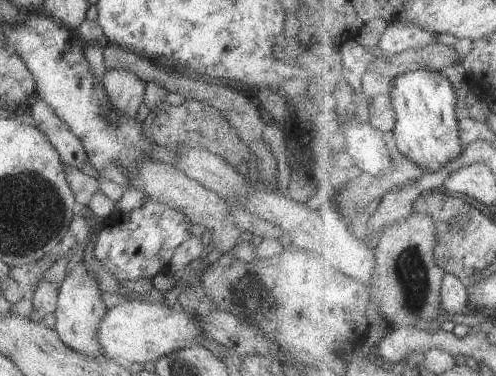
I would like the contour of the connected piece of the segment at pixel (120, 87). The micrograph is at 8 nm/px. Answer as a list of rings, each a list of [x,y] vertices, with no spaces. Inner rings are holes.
[[[107,69],[102,76],[102,87],[110,105],[118,115],[135,117],[138,107],[143,103],[145,85],[132,71],[126,69]]]

